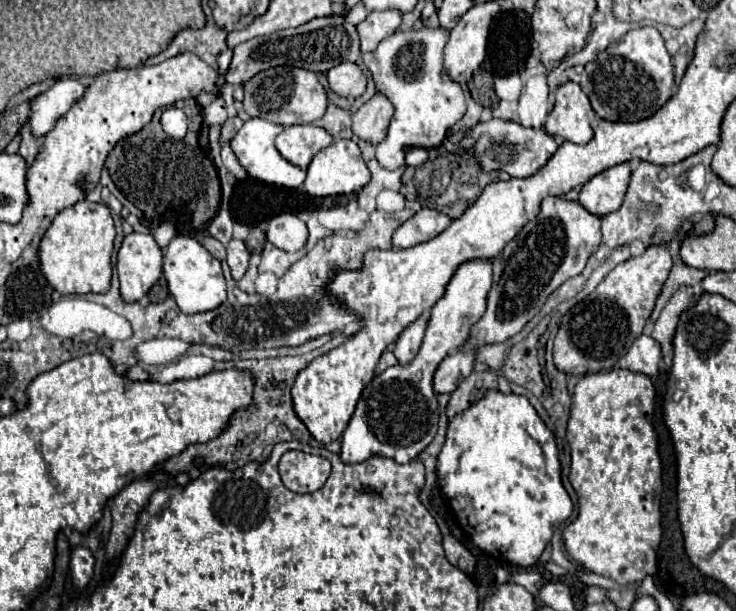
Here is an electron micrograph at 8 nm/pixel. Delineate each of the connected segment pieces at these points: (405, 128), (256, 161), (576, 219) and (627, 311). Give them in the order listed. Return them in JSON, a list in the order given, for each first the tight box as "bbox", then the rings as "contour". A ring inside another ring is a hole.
[{"bbox":[364,28,466,170],"contour":[[[444,28],[396,32],[382,40],[374,52],[364,54],[364,64],[372,72],[378,92],[382,92],[396,108],[386,138],[376,146],[376,160],[386,170],[402,168],[404,154],[410,148],[440,146],[448,134],[448,128],[466,112],[462,86],[444,74],[442,58],[446,40],[448,32]]]},{"bbox":[232,118,306,188],"contour":[[[250,118],[240,132],[234,136],[232,140],[232,150],[236,154],[236,158],[240,160],[240,164],[248,170],[248,174],[256,180],[262,180],[266,184],[276,184],[276,186],[286,186],[286,188],[300,188],[302,182],[306,180],[306,170],[294,166],[292,162],[288,162],[286,158],[280,156],[280,152],[274,146],[274,138],[284,130],[284,126],[280,124],[272,124],[268,120],[262,118]]]},{"bbox":[472,196,602,344],"contour":[[[546,196],[540,214],[506,244],[494,262],[494,284],[488,294],[488,308],[472,328],[472,334],[486,330],[486,344],[504,342],[518,334],[562,282],[584,270],[590,254],[602,240],[600,220],[600,216],[588,212],[576,200]]]},{"bbox":[554,244,672,376],"contour":[[[670,244],[648,246],[640,256],[618,264],[600,286],[568,314],[562,316],[560,330],[554,338],[554,364],[564,374],[584,376],[588,372],[608,372],[616,360],[628,352],[628,346],[642,334],[656,298],[672,268]]]}]

